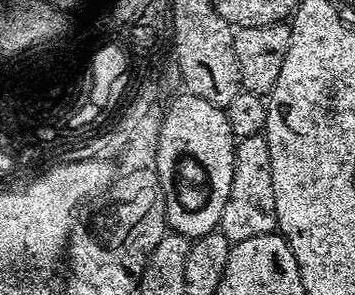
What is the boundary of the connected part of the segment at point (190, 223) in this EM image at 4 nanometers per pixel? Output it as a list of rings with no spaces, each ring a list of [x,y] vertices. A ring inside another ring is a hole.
[[[189,91],[183,94],[183,97],[176,98],[167,107],[166,114],[162,117],[162,126],[159,129],[157,126],[152,165],[163,187],[167,226],[175,233],[182,233],[193,239],[215,232],[221,226],[224,203],[228,203],[232,187],[236,138],[232,135],[232,127],[228,127],[225,112],[219,106],[208,103],[208,99],[200,99]]]

